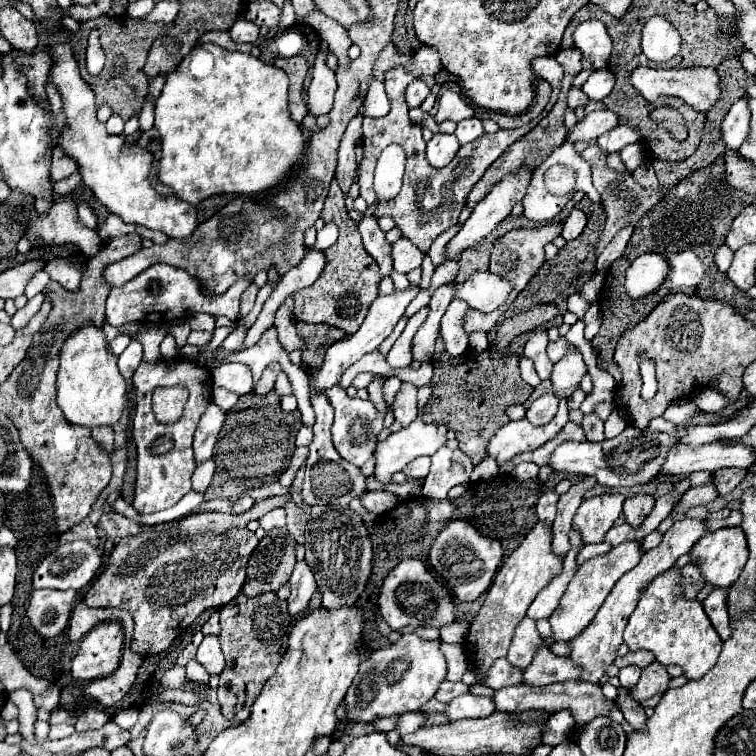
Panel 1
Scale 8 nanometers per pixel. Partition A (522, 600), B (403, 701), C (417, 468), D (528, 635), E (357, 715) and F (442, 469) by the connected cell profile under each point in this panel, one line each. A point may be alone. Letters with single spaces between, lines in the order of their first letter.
A
B E
C
D
F

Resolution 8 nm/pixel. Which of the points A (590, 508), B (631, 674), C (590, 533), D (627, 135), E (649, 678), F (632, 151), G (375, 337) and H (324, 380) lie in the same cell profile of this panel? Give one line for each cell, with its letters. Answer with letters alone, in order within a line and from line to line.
A C
B
D
E
F
G H

